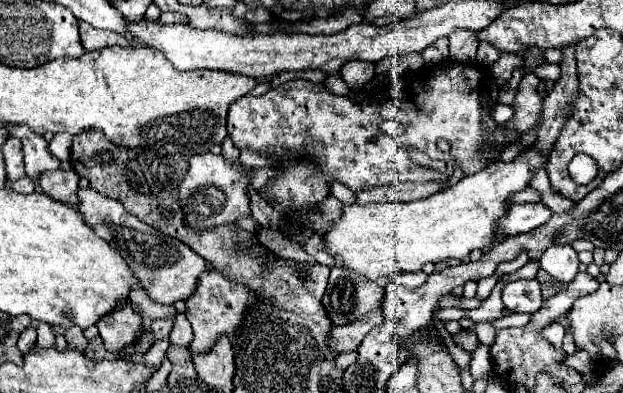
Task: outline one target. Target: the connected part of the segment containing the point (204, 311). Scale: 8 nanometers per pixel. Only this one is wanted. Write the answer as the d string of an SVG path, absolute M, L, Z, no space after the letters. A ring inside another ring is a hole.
M209 267L197 283L197 291L187 299L187 319L193 327L195 339L191 343L191 351L203 353L207 349L211 349L217 341L219 335L227 335L233 337L235 329L241 325L245 311L257 301L257 295L251 293L245 285L233 283L229 279L223 277L223 273L219 273L217 269Z

